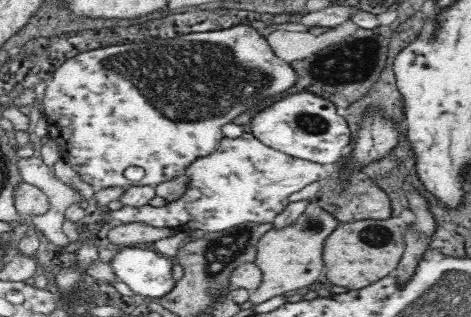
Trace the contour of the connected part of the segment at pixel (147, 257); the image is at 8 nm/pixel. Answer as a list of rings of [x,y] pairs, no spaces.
[[[145,245],[120,248],[109,264],[117,280],[125,282],[134,294],[162,297],[175,286],[169,260]]]

